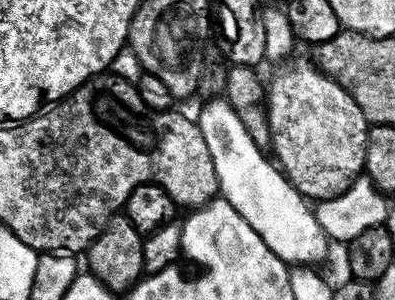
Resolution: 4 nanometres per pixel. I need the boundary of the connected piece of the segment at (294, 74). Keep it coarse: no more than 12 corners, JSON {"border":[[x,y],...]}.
{"border":[[319,68],[270,85],[275,160],[312,203],[365,176],[370,123]]}

